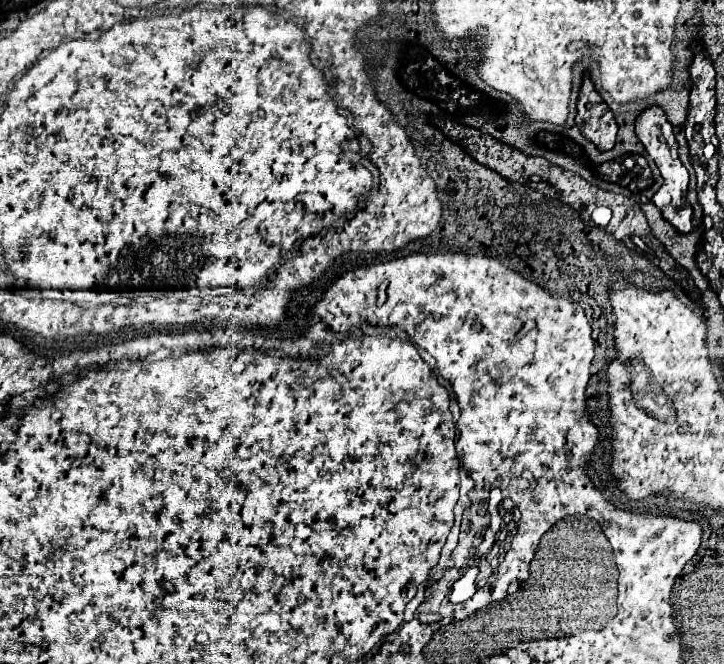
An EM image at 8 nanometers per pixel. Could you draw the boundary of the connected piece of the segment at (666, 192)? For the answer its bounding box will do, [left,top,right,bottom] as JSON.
[636,107,694,233]

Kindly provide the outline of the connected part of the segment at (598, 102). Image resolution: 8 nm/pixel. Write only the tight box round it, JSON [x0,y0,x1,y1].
[576,79,616,151]

